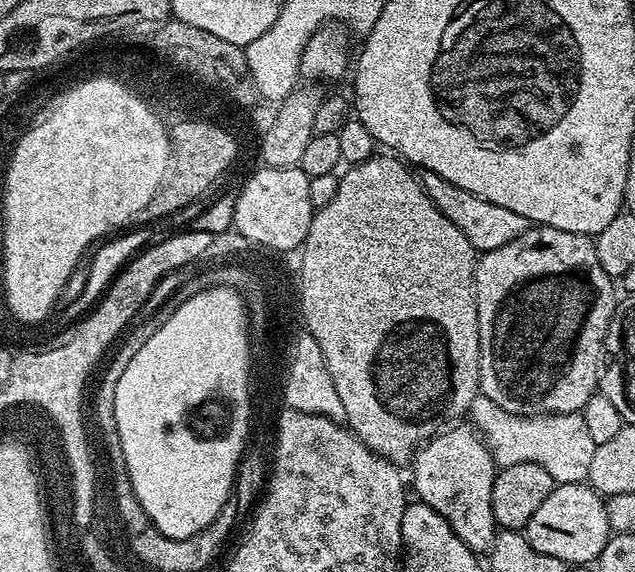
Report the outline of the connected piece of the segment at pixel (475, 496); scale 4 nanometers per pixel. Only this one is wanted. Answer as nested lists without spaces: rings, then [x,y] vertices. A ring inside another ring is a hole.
[[[456,423],[444,429],[420,445],[413,458],[414,465],[415,493],[419,496],[416,498],[449,523],[460,545],[476,555],[486,554],[497,532],[491,510],[497,466],[479,430],[467,423]]]

